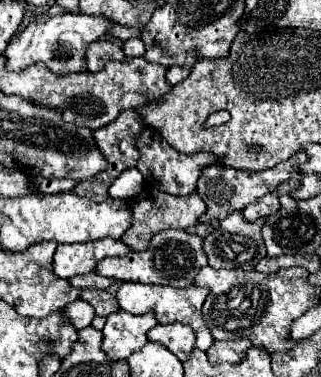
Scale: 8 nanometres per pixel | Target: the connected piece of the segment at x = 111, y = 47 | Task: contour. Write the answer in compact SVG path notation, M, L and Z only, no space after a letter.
M97 40L89 46L87 50L87 66L89 72L99 72L107 60L127 60L127 56L123 54L123 50L109 40Z

